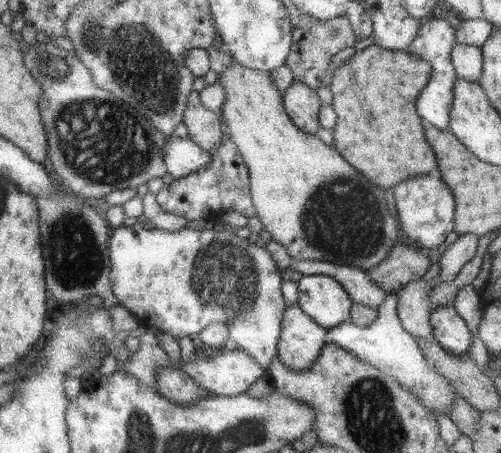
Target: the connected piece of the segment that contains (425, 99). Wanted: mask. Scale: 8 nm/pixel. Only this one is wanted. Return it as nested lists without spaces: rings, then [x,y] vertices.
[[[428,17],[421,23],[414,40],[408,44],[406,49],[406,52],[410,55],[426,60],[426,63],[430,64],[431,67],[431,78],[427,81],[427,86],[422,88],[422,91],[418,94],[416,112],[422,120],[430,122],[434,128],[442,131],[446,131],[448,127],[453,87],[457,80],[450,59],[451,49],[455,45],[454,30],[447,21]]]

